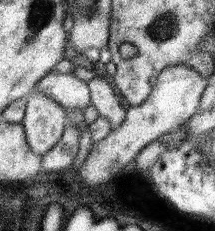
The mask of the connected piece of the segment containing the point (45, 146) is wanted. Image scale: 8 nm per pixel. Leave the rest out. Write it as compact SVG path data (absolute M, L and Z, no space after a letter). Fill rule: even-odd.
M36 89L26 98L23 121L25 141L29 150L43 156L62 138L67 123L64 109Z

